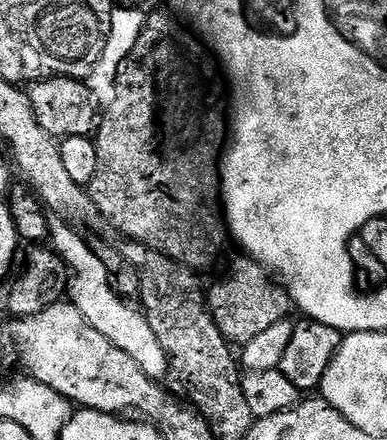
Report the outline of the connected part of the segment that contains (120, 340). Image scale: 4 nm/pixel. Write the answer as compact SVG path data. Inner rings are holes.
M55 220L49 226L49 242L56 255L67 266L67 292L66 297L109 340L109 344L117 344L121 352L133 356L133 361L141 367L145 376L156 380L166 379L169 374L168 356L165 349L161 348L156 333L149 328L149 320L146 319L144 311L136 308L134 310L130 301L120 298L118 292L112 286L112 276L106 270L101 260L90 251L88 239L78 234L78 229L72 228L66 221Z

